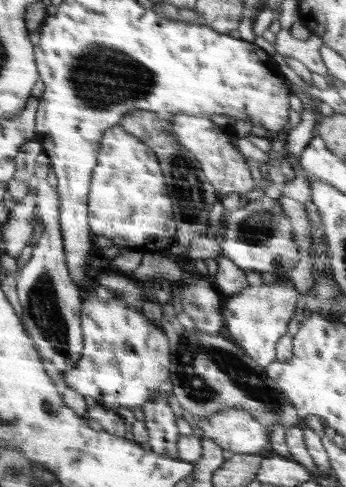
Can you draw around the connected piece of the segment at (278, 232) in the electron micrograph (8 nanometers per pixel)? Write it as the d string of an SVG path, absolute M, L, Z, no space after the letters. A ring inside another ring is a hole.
M267 196L256 201L244 201L222 221L224 241L220 244L222 256L246 271L269 272L284 275L296 267L300 259L298 246L294 242L291 219L281 211L280 202ZM282 265L282 271L278 266Z

